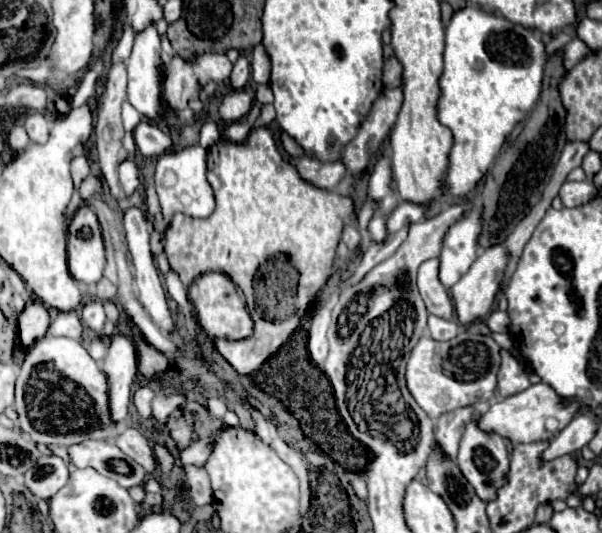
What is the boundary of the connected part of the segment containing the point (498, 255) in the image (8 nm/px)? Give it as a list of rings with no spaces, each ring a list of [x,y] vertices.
[[[489,247],[487,251],[481,251],[481,255],[475,259],[475,263],[469,267],[467,275],[463,275],[463,279],[459,279],[459,283],[455,283],[455,287],[451,289],[451,297],[455,303],[455,315],[459,325],[469,327],[475,321],[487,319],[487,315],[491,313],[491,307],[495,303],[495,295],[499,291],[499,283],[503,279],[503,271],[507,265],[507,251],[505,247]]]

